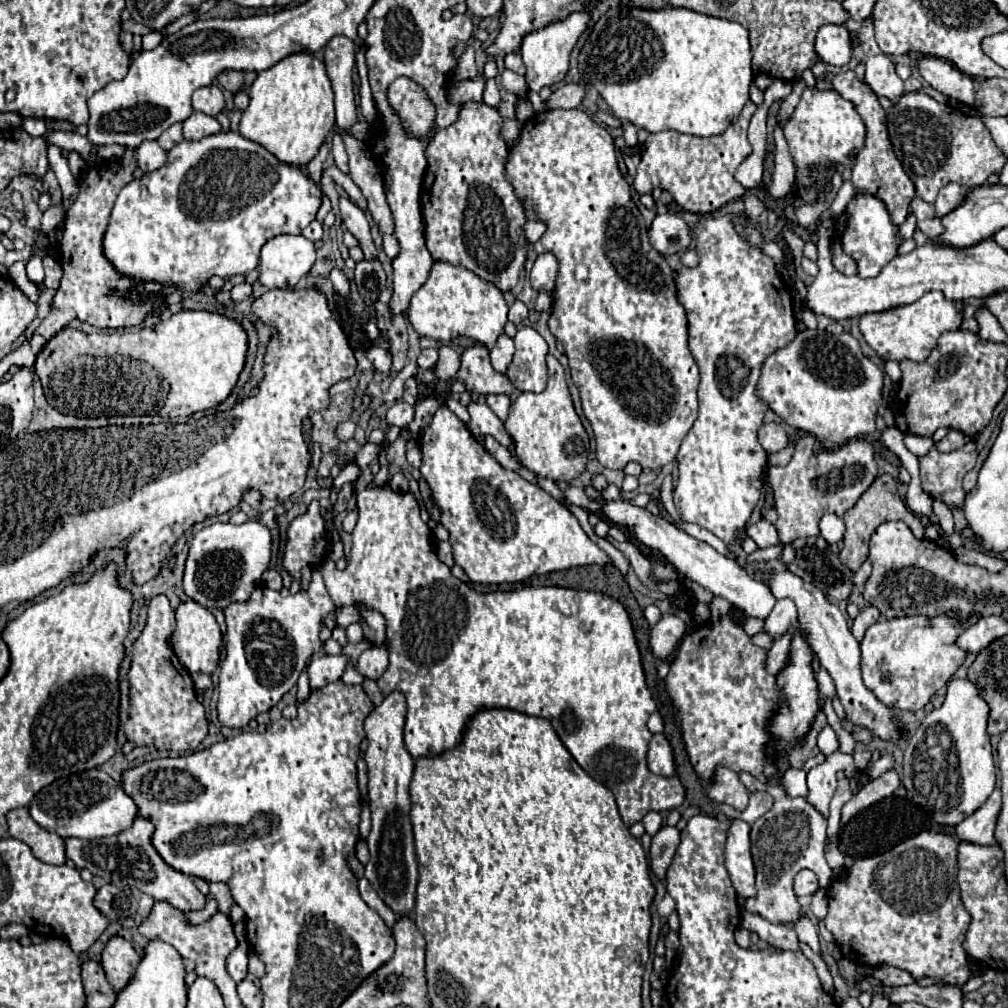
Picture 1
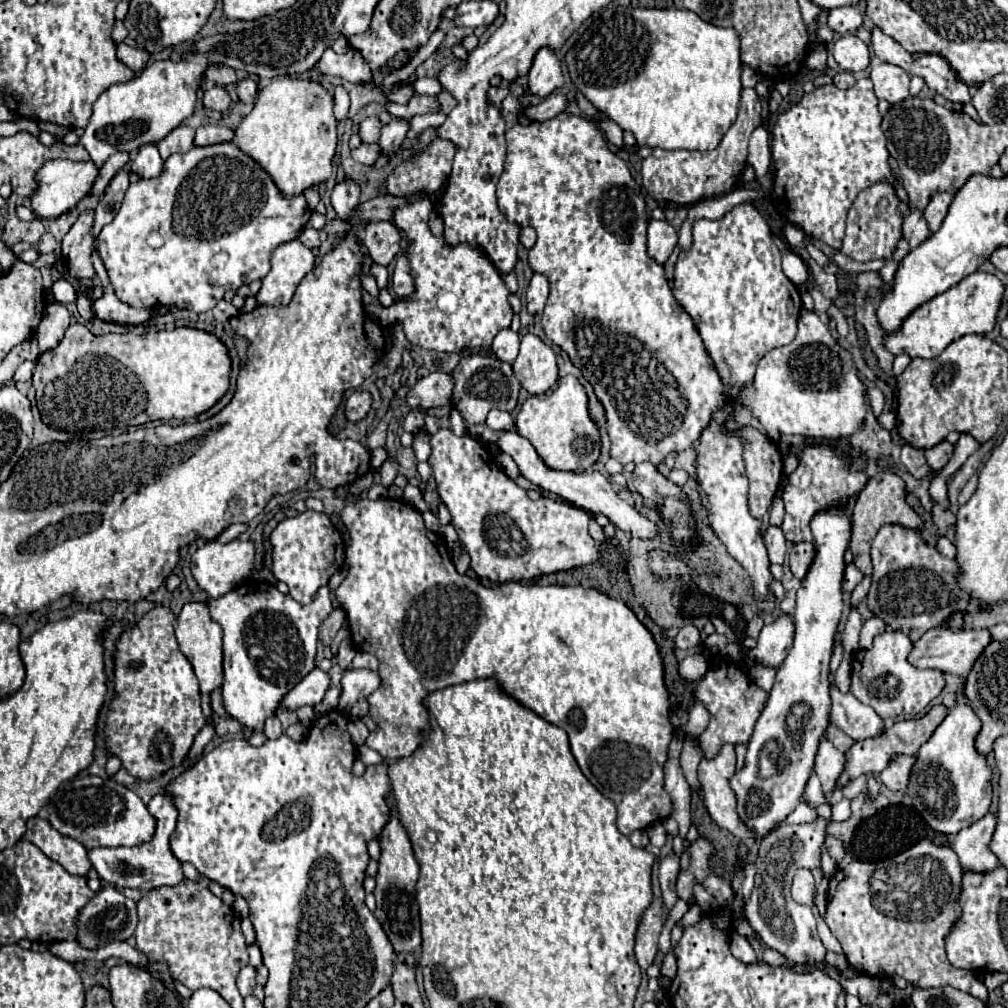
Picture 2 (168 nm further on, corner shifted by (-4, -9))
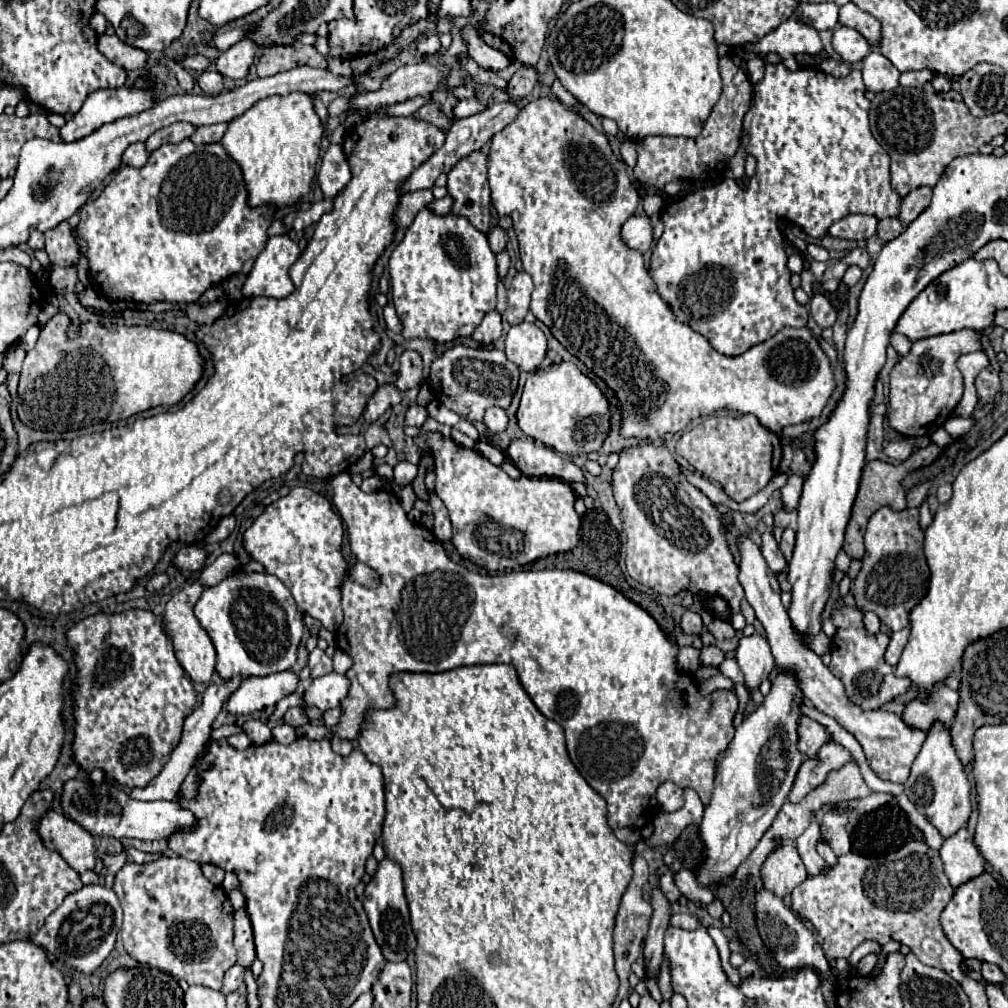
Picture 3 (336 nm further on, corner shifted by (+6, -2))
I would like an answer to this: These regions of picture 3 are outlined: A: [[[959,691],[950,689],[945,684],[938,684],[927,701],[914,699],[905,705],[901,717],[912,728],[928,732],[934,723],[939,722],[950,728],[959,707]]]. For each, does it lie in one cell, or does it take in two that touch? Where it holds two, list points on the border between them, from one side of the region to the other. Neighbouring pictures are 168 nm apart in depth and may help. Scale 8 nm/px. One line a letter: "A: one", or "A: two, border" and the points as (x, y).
A: one

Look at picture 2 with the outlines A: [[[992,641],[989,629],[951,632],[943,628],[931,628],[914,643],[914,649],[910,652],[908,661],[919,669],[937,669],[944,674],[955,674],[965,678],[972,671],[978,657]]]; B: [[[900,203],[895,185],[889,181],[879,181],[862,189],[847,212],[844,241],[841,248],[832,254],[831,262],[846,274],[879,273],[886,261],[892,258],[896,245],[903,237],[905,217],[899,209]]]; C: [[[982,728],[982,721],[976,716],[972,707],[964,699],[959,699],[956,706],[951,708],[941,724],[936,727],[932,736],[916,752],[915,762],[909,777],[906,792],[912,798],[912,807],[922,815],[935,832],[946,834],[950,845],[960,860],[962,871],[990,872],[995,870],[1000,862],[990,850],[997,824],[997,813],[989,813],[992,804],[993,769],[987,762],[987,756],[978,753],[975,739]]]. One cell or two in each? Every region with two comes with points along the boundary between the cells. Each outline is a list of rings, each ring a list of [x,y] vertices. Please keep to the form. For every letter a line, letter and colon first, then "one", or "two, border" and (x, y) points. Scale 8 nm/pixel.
A: one
B: two, border (838, 250), (858, 261), (868, 261), (874, 258), (885, 258), (887, 260)
C: two, border (989, 813), (986, 813), (949, 837)

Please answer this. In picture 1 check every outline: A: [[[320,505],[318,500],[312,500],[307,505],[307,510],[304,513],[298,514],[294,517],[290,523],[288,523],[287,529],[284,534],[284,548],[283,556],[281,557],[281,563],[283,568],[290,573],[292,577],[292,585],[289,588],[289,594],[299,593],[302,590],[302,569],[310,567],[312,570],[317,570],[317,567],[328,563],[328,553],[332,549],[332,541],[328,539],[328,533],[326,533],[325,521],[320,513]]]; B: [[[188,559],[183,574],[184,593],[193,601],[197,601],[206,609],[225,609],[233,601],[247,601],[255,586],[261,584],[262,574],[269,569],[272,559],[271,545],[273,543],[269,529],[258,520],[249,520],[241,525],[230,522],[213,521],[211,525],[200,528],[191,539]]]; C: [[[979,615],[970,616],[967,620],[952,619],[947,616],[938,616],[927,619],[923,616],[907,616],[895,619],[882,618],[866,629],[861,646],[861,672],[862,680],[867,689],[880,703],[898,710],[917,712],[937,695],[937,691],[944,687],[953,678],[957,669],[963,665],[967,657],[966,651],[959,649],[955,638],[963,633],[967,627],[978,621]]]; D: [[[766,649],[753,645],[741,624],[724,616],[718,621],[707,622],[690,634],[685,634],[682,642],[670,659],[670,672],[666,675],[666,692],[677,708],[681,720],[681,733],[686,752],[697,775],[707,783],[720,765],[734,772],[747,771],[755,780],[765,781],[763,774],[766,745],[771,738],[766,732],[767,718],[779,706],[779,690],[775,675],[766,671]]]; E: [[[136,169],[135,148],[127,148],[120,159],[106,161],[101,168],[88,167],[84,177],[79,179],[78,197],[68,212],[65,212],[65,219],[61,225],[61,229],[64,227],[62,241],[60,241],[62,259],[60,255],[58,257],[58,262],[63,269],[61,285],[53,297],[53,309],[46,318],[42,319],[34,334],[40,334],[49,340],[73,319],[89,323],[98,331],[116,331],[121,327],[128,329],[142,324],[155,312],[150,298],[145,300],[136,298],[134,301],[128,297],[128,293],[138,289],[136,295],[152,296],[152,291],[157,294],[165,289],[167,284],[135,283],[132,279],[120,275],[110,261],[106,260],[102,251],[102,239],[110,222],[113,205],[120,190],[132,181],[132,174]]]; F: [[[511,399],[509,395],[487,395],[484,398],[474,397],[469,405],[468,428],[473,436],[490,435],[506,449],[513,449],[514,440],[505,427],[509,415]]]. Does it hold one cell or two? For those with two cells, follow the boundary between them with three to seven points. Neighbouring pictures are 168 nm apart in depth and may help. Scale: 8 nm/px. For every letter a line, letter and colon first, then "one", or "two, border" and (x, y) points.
A: one
B: one
C: one
D: one
E: one
F: two, border (483, 398), (487, 406), (504, 422)

